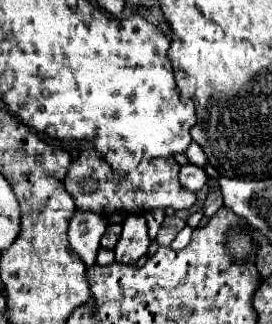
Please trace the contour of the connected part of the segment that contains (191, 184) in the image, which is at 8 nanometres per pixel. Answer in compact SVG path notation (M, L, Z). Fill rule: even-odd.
M187 163L187 165L181 167L179 179L181 179L181 185L183 185L185 189L195 191L195 193L207 183L207 175L205 175L205 171L203 171L201 167L197 167L197 165L191 165L191 163Z

